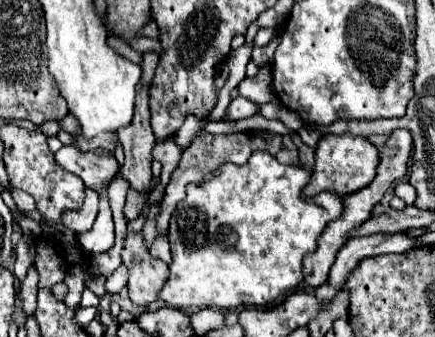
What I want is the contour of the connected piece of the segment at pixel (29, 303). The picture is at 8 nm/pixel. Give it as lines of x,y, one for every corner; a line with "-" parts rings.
31,267
27,277
25,277
25,281
21,283
21,291
19,291
21,309
25,311
25,315
33,315
33,311
37,307
37,283
39,283
37,269

